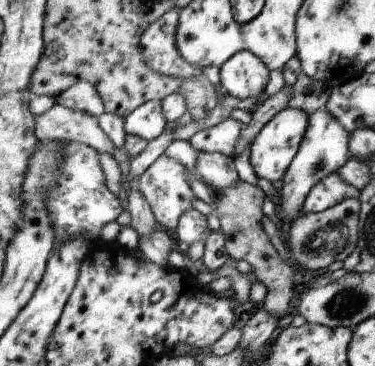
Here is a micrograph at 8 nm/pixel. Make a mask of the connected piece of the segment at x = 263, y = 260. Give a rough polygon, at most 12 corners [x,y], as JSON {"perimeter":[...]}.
{"perimeter":[[262,187],[222,188],[215,212],[229,257],[268,288],[279,326],[294,298],[294,266],[264,230]]}

